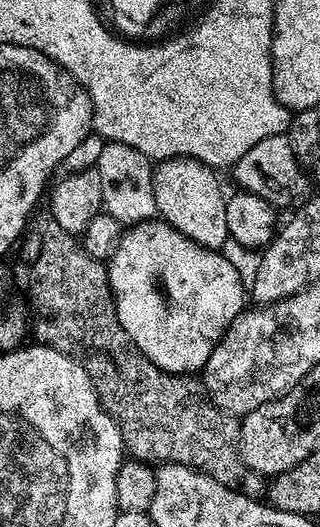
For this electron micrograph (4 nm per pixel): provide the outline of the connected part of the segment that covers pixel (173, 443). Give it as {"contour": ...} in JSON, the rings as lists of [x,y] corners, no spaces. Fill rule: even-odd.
{"contour":[[[48,223],[48,228],[41,232],[41,254],[37,260],[30,264],[29,272],[31,272],[31,312],[35,315],[35,324],[33,320],[33,336],[34,339],[41,344],[47,344],[51,348],[56,348],[58,352],[72,356],[79,361],[79,364],[89,374],[90,380],[97,390],[99,400],[106,412],[119,423],[120,430],[123,431],[123,442],[126,451],[130,453],[136,460],[146,460],[148,462],[158,462],[159,464],[184,464],[190,468],[197,468],[207,476],[211,476],[217,482],[221,482],[227,488],[232,488],[235,492],[240,492],[246,496],[256,498],[262,497],[265,492],[265,480],[258,472],[254,472],[252,468],[247,468],[245,462],[239,453],[239,426],[240,421],[232,416],[229,412],[223,412],[215,403],[212,402],[210,396],[207,395],[202,383],[198,379],[192,378],[187,374],[176,374],[174,372],[163,372],[157,366],[153,366],[153,362],[149,362],[149,358],[145,358],[136,344],[129,338],[120,325],[116,314],[116,306],[114,292],[111,291],[111,283],[109,282],[107,265],[104,261],[94,260],[91,255],[83,248],[82,243],[72,233],[61,230],[61,226],[55,223]]]}

